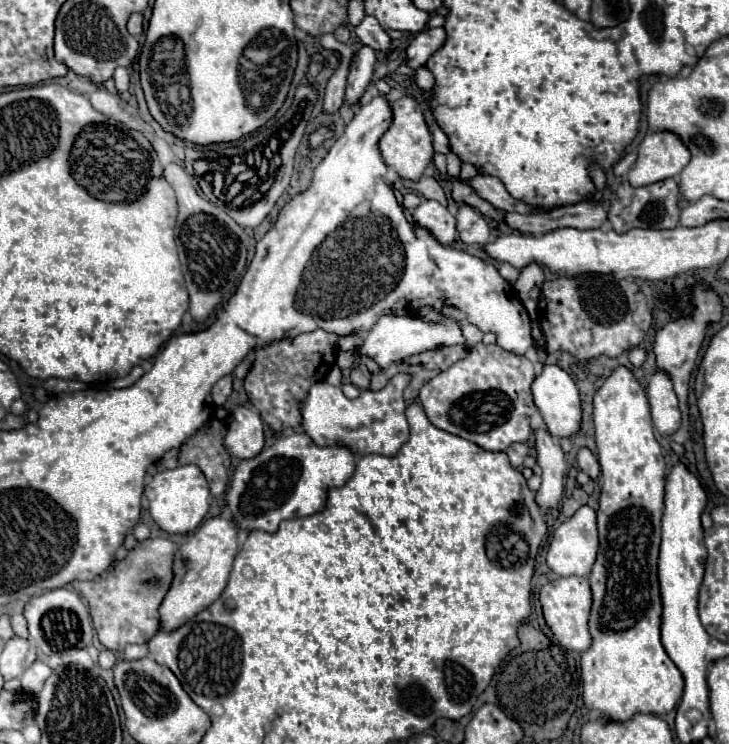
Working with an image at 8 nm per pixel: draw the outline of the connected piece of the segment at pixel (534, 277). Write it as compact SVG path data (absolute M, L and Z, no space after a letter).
M527 265L525 269L521 269L521 275L515 283L515 291L517 291L519 299L521 301L539 299L543 281L545 281L545 275L543 275L541 265Z

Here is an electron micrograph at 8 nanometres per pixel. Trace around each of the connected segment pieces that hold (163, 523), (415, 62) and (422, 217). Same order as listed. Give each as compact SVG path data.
M179 465L153 475L151 483L145 487L145 497L149 499L151 519L159 525L159 529L171 535L195 531L209 511L209 485L197 465Z
M443 27L425 29L425 31L417 33L417 37L413 39L413 43L407 49L409 67L413 67L413 69L423 67L427 63L427 59L445 45L445 39L447 39L447 33Z
M421 201L413 211L413 221L425 227L441 245L451 245L455 239L455 217L439 201Z

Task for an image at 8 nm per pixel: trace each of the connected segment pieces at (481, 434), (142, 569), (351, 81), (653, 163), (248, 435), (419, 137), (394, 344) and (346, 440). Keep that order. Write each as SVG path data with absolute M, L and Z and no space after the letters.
M477 343L469 355L423 385L419 401L429 421L447 433L463 437L485 451L505 451L511 443L525 443L531 435L529 417L537 411L531 395L533 363L499 345Z
M145 539L137 543L103 579L73 581L73 589L87 599L99 641L111 651L123 651L129 643L147 643L159 629L159 605L173 581L173 555L177 543L171 539Z
M367 45L357 53L353 59L353 67L347 79L347 89L345 89L345 103L355 105L363 97L367 85L373 79L373 65L375 65L375 53Z
M647 133L639 145L639 155L629 171L633 187L673 179L689 163L689 149L673 133Z
M235 407L229 417L223 445L229 455L237 459L251 459L261 453L265 445L263 421L251 407Z
M403 97L399 101L393 101L391 109L393 109L393 123L391 123L389 131L381 137L379 149L383 153L387 167L391 167L403 179L419 181L425 167L433 161L433 141L431 141L431 132L425 116L413 97Z
M383 315L375 327L365 335L365 341L359 349L355 349L361 355L367 355L371 359L375 359L375 363L379 367L389 367L391 363L405 359L409 355L415 353L423 353L429 349L439 349L439 347L451 347L451 345L463 345L465 337L461 335L459 323L453 319L445 319L445 321L437 321L437 323L427 323L419 317L397 317L397 315Z
M395 375L381 391L361 391L357 399L347 399L341 387L333 387L327 381L317 381L303 403L303 431L317 445L347 445L355 454L381 453L393 455L409 439L409 425L405 419L403 391L409 383L409 375Z

